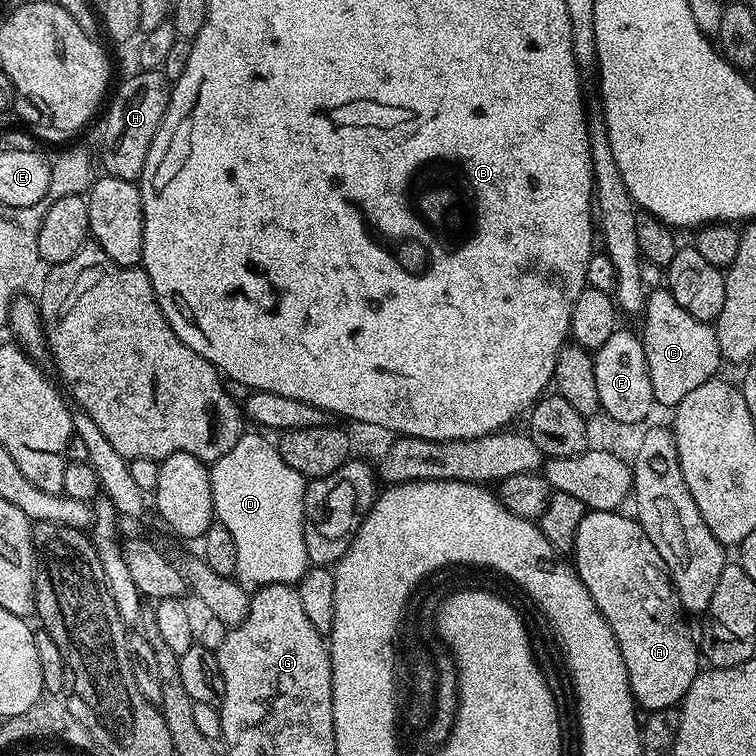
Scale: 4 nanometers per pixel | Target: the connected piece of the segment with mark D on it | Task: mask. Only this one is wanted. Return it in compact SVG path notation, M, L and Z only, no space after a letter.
M256 430L245 431L234 442L233 448L218 458L210 468L215 519L234 537L238 550L235 579L249 590L265 588L267 584L295 585L310 567L304 541L304 490L306 477L294 466L286 466L279 447L267 440L267 435Z

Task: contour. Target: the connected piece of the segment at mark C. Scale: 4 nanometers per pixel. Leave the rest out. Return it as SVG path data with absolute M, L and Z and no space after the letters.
M660 286L647 293L644 310L644 353L646 366L650 374L652 398L668 410L675 409L677 404L690 394L690 390L702 386L702 382L713 379L722 365L720 347L716 337L716 329L712 324L703 324L698 318L690 318L678 302L674 302L667 287Z

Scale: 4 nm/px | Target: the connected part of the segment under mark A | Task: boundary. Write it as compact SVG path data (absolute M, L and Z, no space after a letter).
M585 511L576 535L574 567L586 590L590 590L590 598L594 598L598 610L602 610L602 618L606 618L606 622L610 622L610 630L614 630L618 650L622 650L622 662L626 662L632 699L645 713L676 708L684 699L686 690L690 690L690 682L694 682L696 675L702 671L700 650L694 636L684 625L686 616L672 586L666 559L656 549L655 542L644 533L642 525L620 515L619 511Z

